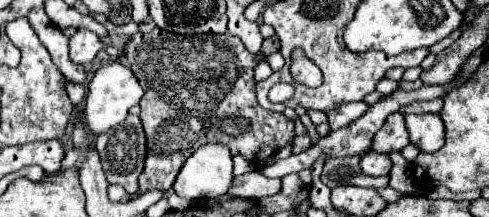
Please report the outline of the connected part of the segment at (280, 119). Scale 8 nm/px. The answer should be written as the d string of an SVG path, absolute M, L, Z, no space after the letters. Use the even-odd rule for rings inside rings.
M153 28L147 34L135 34L129 46L125 48L125 56L129 60L129 68L133 70L135 78L145 90L139 102L141 106L139 118L147 134L147 160L145 160L145 170L139 178L141 194L149 190L163 192L163 182L171 182L169 184L171 188L177 178L177 170L181 170L185 158L205 142L221 142L231 148L231 154L241 154L245 160L253 164L261 164L265 158L273 156L277 150L281 150L287 142L295 138L293 120L285 118L283 114L261 108L255 98L253 70L263 54L251 54L243 46L243 42L235 36L229 34L181 36L181 34L165 32L161 28ZM149 164L157 164L161 166L161 170L151 170Z

